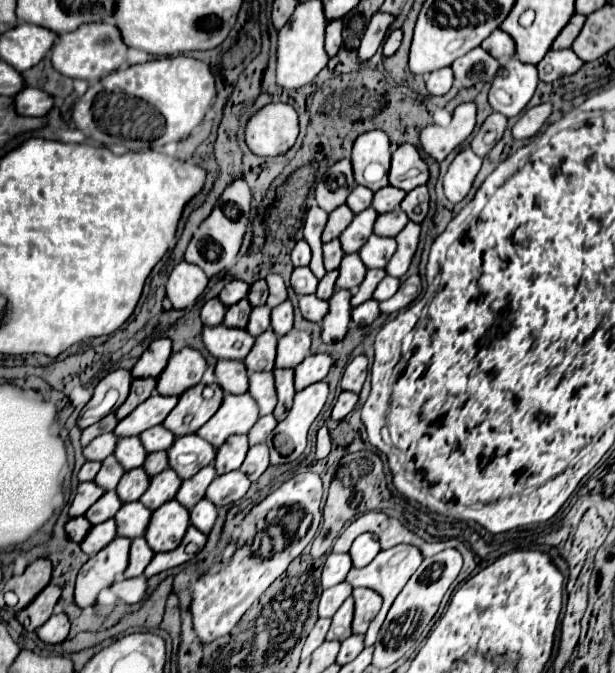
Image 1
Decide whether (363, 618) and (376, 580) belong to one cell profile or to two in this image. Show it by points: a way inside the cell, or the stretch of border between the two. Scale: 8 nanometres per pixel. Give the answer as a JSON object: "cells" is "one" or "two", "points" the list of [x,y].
{"cells":"two","points":[[354,589],[367,587],[382,596],[380,612],[371,624]]}

